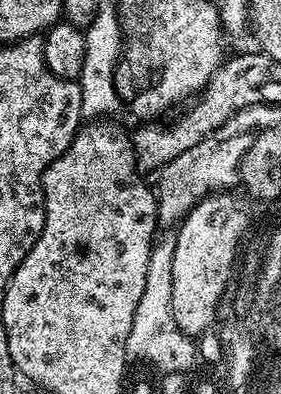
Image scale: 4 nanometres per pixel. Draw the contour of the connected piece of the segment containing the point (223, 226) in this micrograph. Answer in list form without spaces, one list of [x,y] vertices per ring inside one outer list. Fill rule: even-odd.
[[[214,193],[210,195],[208,199],[203,199],[200,203],[196,203],[196,205],[194,205],[194,207],[189,210],[189,214],[181,220],[175,231],[177,244],[175,245],[175,265],[171,269],[171,273],[173,276],[175,276],[175,281],[171,281],[171,309],[173,310],[173,316],[175,317],[175,325],[177,328],[183,332],[184,335],[188,335],[190,337],[200,337],[214,326],[213,318],[215,318],[217,315],[217,306],[219,306],[221,303],[221,294],[224,293],[225,286],[227,286],[229,283],[229,278],[232,277],[233,279],[235,275],[235,265],[233,269],[233,262],[236,261],[237,263],[239,259],[239,253],[237,257],[237,246],[240,245],[241,234],[243,234],[245,231],[245,211],[229,195],[232,194]]]

